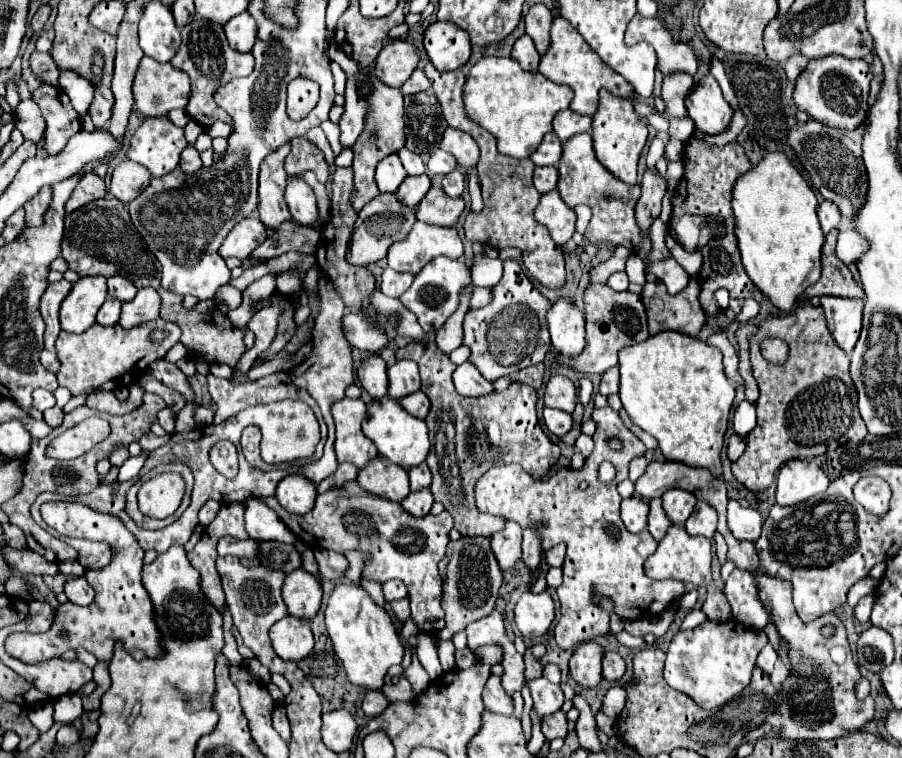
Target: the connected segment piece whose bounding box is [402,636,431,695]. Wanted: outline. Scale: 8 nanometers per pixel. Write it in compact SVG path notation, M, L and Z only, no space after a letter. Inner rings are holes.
M411 636L408 639L408 642L414 647L415 652L412 655L411 665L403 671L402 676L410 682L414 692L419 695L426 691L431 681L429 675L426 673L416 656L417 638Z

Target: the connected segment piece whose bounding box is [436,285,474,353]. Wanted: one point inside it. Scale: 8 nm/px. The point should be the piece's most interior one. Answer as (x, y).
(449, 336)

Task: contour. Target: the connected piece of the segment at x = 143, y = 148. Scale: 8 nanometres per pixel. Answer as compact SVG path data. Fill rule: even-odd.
M146 117L134 131L126 157L144 165L152 177L162 177L178 167L184 147L182 127L176 127L168 117Z

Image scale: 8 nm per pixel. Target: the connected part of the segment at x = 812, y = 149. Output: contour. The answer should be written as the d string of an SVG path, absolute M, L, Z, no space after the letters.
M806 121L806 123L796 123L786 137L788 147L794 151L796 159L800 161L800 165L804 167L804 171L808 173L812 185L820 191L820 195L832 203L838 205L842 217L854 219L856 211L860 211L860 207L864 205L866 193L868 193L868 177L864 171L864 161L862 161L862 137L864 137L864 127L866 123L862 123L862 127L856 127L852 131L844 131L844 129L836 129L836 127L824 127L822 123L816 121Z

